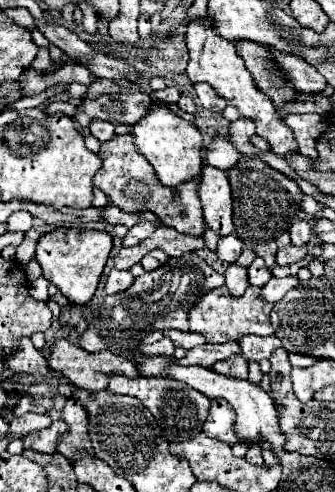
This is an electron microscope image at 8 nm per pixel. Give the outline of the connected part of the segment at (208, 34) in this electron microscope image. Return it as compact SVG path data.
M195 18L189 22L187 48L189 48L187 76L191 78L191 82L207 82L217 92L217 96L225 98L227 102L231 102L239 110L239 118L253 120L257 126L257 134L267 140L267 144L271 146L271 152L275 152L277 156L285 158L289 154L299 152L293 130L281 118L277 118L271 100L267 100L267 96L263 96L263 92L259 92L255 88L251 74L247 72L247 68L243 68L243 60L235 52L233 42L227 42L225 38L221 38L209 26L209 18Z

